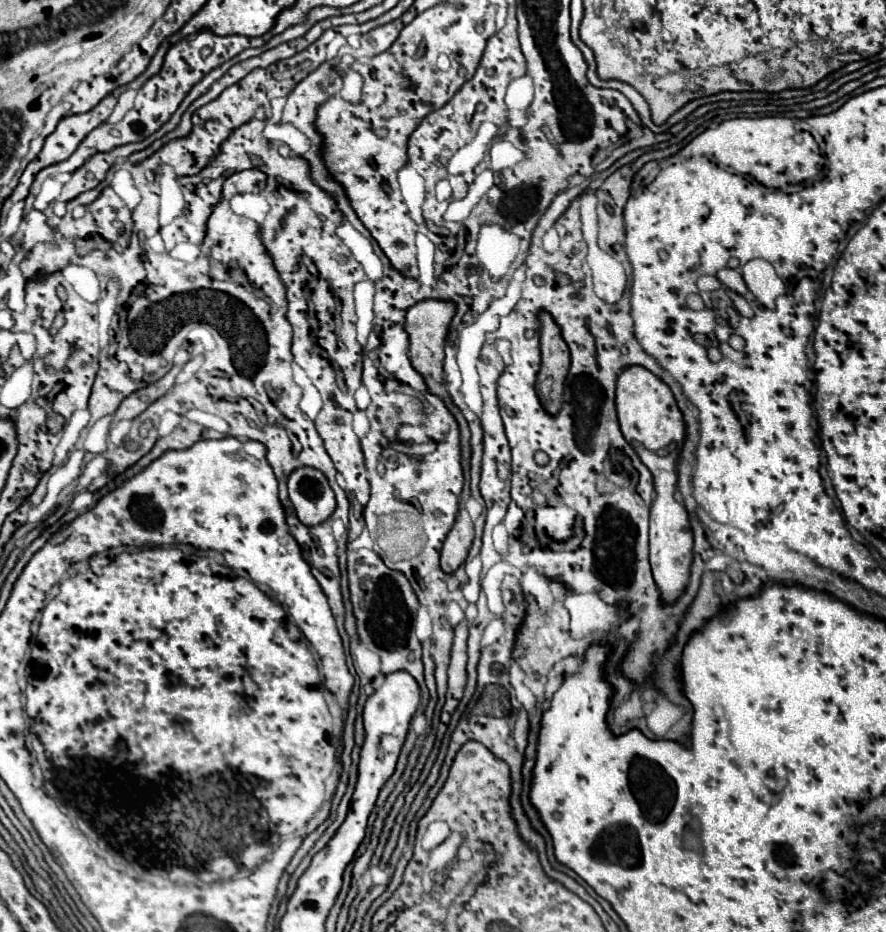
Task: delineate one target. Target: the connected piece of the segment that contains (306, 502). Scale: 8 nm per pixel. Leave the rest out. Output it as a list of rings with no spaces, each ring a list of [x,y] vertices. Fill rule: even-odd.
[[[297,468],[289,476],[289,500],[297,518],[307,526],[325,522],[335,510],[335,494],[327,478],[315,468]]]

